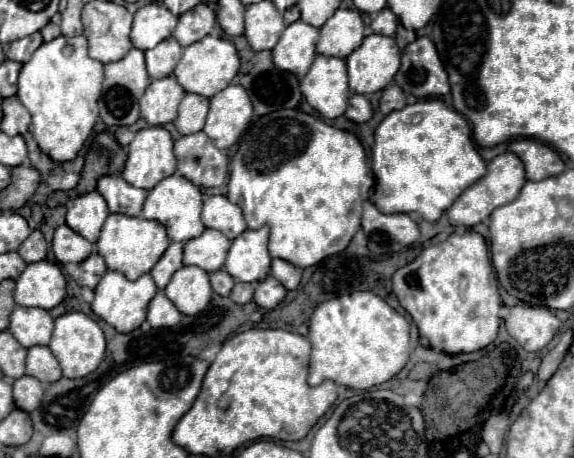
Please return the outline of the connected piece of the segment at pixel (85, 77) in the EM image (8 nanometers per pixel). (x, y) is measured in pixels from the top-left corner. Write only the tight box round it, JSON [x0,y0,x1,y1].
[18,37,104,163]

